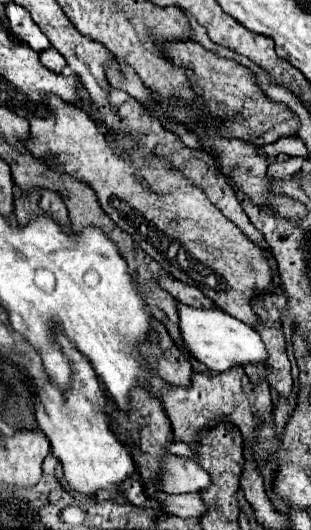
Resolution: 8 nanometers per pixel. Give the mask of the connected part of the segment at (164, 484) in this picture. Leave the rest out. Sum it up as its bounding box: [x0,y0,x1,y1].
[160,454,210,494]

